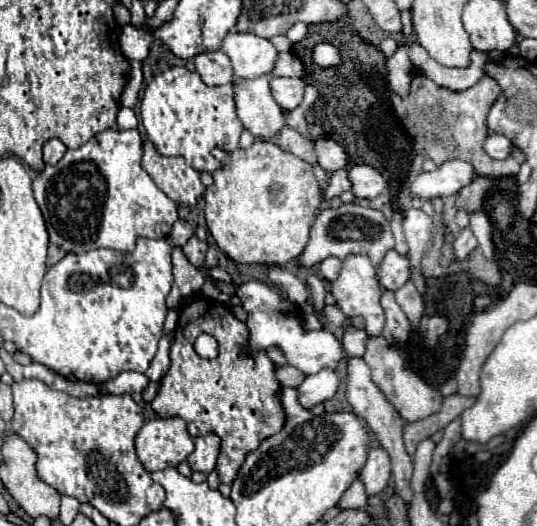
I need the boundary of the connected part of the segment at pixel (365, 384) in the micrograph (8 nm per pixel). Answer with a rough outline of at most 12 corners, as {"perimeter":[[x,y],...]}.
{"perimeter":[[363,358],[347,364],[347,402],[391,458],[397,494],[409,504],[413,464],[403,418],[371,382]]}

